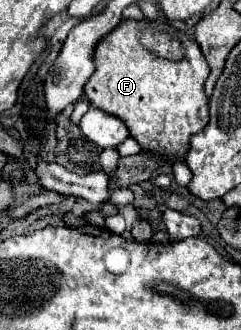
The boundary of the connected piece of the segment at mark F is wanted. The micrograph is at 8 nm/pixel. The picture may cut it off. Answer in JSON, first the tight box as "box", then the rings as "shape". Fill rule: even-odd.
{"box":[85,20,209,160],"shape":[[[125,20],[97,42],[93,60],[95,74],[85,84],[85,98],[89,98],[93,106],[121,118],[141,148],[159,150],[159,154],[169,154],[173,160],[185,158],[191,134],[203,130],[209,120],[209,100],[203,92],[209,66],[197,42],[187,32],[171,26],[167,20]]]}

